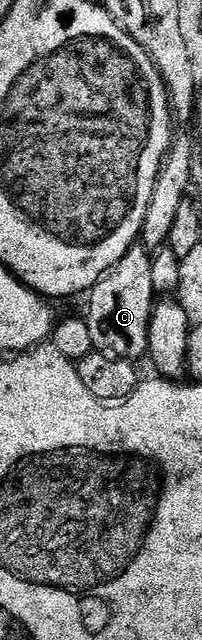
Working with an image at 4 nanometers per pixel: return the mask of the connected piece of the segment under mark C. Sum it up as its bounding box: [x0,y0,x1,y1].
[84,244,156,360]

